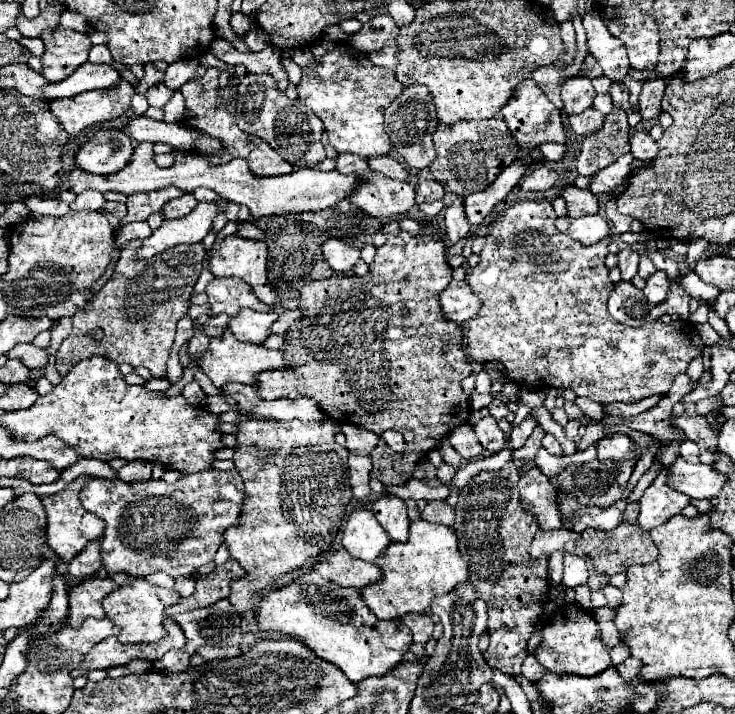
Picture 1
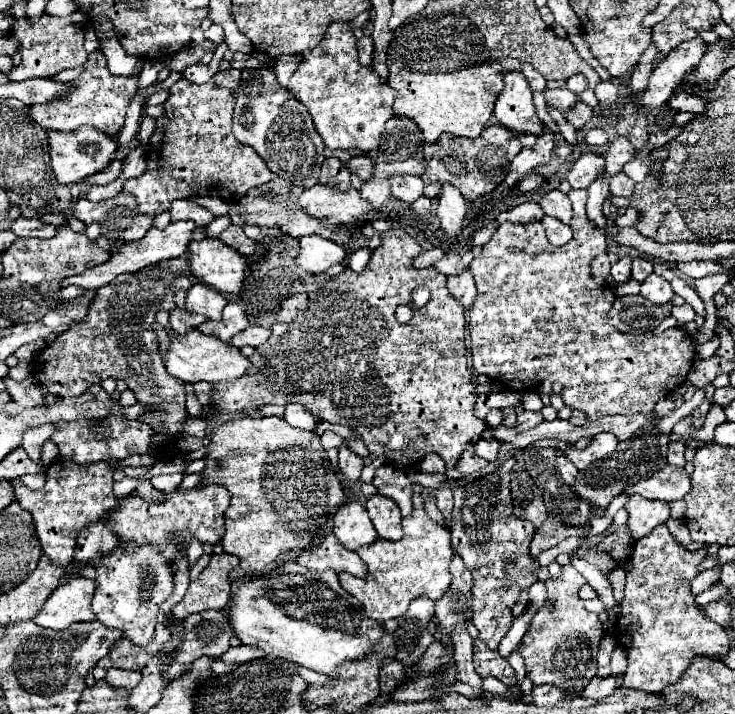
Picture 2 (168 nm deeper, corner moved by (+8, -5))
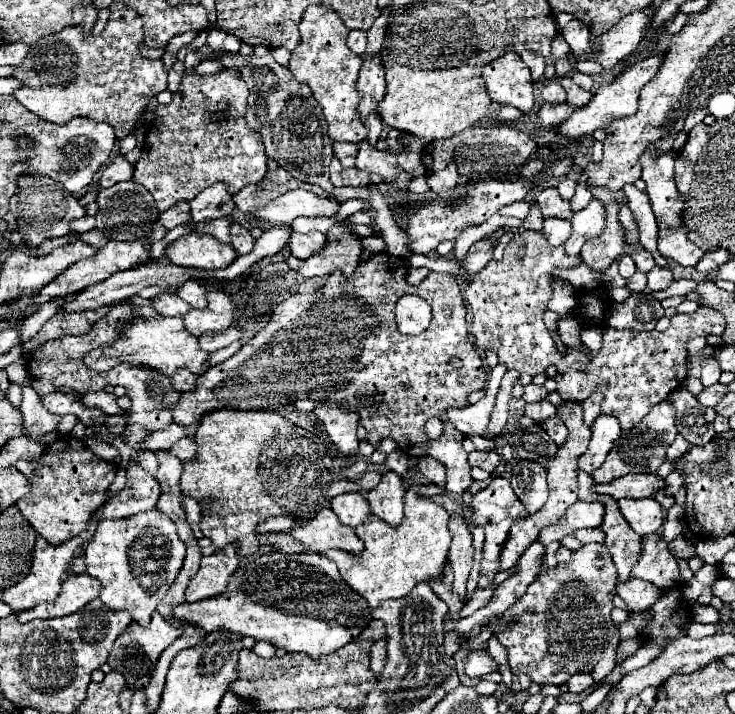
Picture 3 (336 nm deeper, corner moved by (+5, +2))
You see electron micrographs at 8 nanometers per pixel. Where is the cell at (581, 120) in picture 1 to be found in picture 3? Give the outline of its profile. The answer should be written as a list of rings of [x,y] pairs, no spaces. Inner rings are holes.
[[[564,76],[564,78],[560,78],[558,82],[562,84],[562,88],[564,88],[566,94],[568,94],[568,96],[566,96],[566,102],[568,102],[568,104],[572,104],[572,106],[576,106],[576,108],[582,108],[582,106],[586,106],[586,104],[590,102],[592,94],[586,92],[586,90],[582,90],[578,84],[574,84],[570,76]]]

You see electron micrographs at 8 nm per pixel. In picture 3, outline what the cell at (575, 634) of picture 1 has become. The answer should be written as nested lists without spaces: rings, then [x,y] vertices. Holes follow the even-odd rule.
[[[584,544],[572,554],[570,562],[542,572],[506,614],[466,640],[470,650],[464,662],[466,676],[482,678],[484,674],[500,670],[500,664],[488,654],[488,640],[494,634],[506,648],[508,666],[514,676],[528,674],[532,682],[562,686],[574,674],[592,672],[614,630],[610,612],[614,608],[612,598],[616,594],[616,582],[614,562],[606,546]]]

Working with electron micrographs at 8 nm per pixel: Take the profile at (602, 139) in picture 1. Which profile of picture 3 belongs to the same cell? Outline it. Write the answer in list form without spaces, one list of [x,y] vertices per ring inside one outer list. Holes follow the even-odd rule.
[[[580,178],[576,184],[578,184],[578,186],[576,186],[576,194],[574,194],[572,202],[570,202],[570,210],[572,210],[572,212],[584,210],[584,208],[588,206],[588,202],[592,200],[592,194],[590,194],[590,190],[588,190],[588,186],[586,186],[586,178]]]

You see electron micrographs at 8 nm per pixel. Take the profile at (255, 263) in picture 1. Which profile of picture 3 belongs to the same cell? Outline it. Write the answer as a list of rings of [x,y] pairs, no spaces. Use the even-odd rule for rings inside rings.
[[[186,234],[168,244],[164,256],[176,266],[216,270],[230,266],[236,258],[236,252],[230,244],[222,244],[212,236]]]

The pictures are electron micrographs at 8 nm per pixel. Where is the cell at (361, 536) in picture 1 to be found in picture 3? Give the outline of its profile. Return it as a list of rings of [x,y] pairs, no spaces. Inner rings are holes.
[[[344,492],[336,498],[332,498],[330,508],[340,518],[342,524],[352,526],[352,528],[360,526],[370,514],[370,506],[360,492]]]

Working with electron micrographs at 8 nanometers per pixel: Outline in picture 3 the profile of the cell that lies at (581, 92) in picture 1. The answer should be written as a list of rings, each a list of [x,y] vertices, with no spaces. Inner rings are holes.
[[[550,82],[542,88],[542,98],[546,102],[554,102],[554,104],[560,104],[560,102],[566,102],[566,92],[562,90],[562,86],[558,82]]]

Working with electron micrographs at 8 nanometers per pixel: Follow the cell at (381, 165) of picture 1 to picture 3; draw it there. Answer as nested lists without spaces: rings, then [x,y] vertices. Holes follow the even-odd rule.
[[[334,142],[334,156],[342,162],[342,166],[354,166],[358,146],[352,142]]]

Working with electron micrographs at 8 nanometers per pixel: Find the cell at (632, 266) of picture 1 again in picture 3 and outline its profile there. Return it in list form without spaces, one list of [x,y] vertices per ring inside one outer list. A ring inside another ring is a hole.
[[[628,254],[620,258],[620,264],[618,264],[618,268],[620,268],[620,276],[622,276],[622,278],[630,278],[630,276],[636,272],[634,260],[632,260]]]

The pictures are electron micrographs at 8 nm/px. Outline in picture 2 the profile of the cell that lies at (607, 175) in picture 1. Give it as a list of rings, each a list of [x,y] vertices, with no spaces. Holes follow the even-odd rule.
[[[571,189],[569,197],[573,203],[573,239],[567,245],[553,247],[547,241],[539,221],[529,221],[523,225],[503,223],[497,227],[491,241],[483,245],[481,255],[471,261],[469,271],[475,277],[479,291],[473,307],[469,309],[467,323],[471,333],[473,369],[513,391],[525,391],[531,389],[531,385],[541,385],[543,381],[559,381],[563,385],[561,397],[565,405],[583,411],[589,421],[615,413],[649,413],[661,397],[667,397],[687,379],[687,373],[695,361],[697,345],[681,327],[647,337],[619,333],[607,323],[607,314],[616,296],[607,285],[599,285],[591,277],[591,261],[595,255],[607,251],[607,237],[597,225],[591,225],[585,213],[587,191]]]

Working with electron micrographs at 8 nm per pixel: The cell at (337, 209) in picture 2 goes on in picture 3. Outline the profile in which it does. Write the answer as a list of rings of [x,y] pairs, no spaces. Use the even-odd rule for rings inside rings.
[[[292,190],[276,200],[272,200],[268,206],[254,210],[254,218],[266,220],[266,222],[292,222],[298,216],[334,216],[340,208],[340,202],[318,198],[308,190]]]

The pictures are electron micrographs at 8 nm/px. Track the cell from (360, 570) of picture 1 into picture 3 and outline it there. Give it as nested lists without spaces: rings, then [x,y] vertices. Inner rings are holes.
[[[322,506],[320,510],[316,510],[316,514],[306,524],[292,530],[292,536],[298,538],[304,546],[308,546],[310,552],[340,548],[352,554],[360,554],[364,550],[364,544],[356,536],[354,528],[342,526],[330,506]]]

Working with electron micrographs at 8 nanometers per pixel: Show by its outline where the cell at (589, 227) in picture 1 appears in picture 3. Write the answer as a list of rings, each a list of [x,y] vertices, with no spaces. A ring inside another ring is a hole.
[[[548,218],[544,220],[542,234],[550,242],[550,246],[562,246],[570,238],[570,222],[560,218]]]

